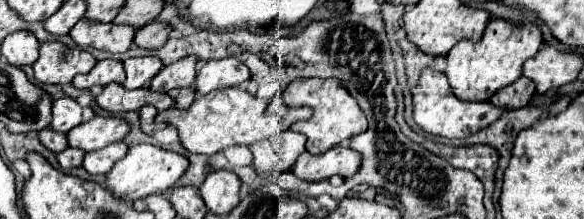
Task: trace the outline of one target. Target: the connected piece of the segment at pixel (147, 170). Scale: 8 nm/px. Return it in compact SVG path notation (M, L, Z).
M135 145L127 151L127 155L123 159L119 159L113 165L113 169L107 173L107 179L103 185L117 199L137 201L147 195L153 195L155 191L171 189L177 183L177 179L185 173L187 167L189 167L189 161L179 153L165 151L155 145Z

